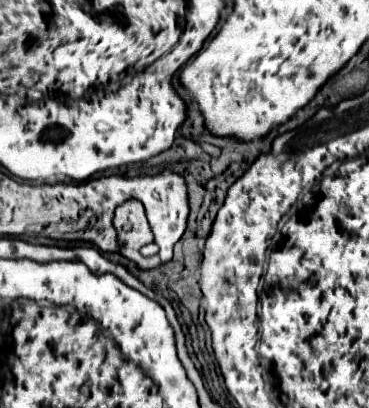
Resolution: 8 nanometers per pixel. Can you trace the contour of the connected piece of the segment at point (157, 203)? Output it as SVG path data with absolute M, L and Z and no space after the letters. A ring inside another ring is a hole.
M164 171L160 175L154 175L154 177L138 177L138 179L122 179L122 177L100 177L100 179L94 179L94 181L88 181L84 183L84 199L82 199L82 187L78 185L74 189L74 195L70 199L70 203L78 203L82 205L84 209L96 209L98 205L118 205L122 199L128 199L128 197L138 197L140 201L144 201L144 207L146 207L146 215L148 215L148 223L150 223L150 229L154 233L154 243L160 247L160 253L158 253L158 265L164 263L164 261L170 261L172 259L172 247L174 243L182 237L184 229L186 229L186 217L188 217L188 197L186 197L186 183L184 179L178 175L178 173L172 173L172 171ZM100 183L100 191L98 193L104 193L104 197L110 197L110 199L104 199L104 201L96 201L96 189Z

